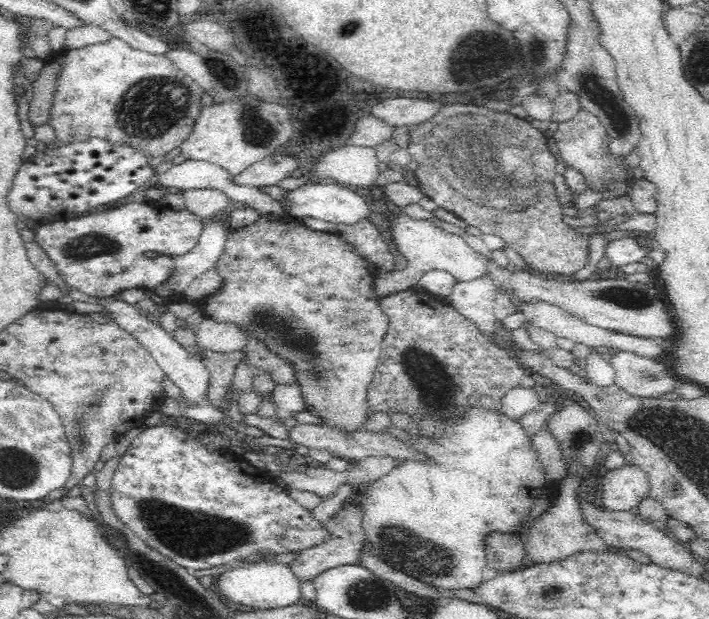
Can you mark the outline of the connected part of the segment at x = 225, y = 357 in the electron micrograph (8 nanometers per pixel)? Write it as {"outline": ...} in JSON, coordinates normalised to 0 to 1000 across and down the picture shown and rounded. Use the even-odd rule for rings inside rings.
{"outline":[[[279,557],[278,578],[291,595],[295,606],[292,632],[288,637],[293,653],[309,658],[315,664],[317,662],[312,648],[316,645],[326,612],[331,604],[330,598],[333,590],[337,583],[350,582],[350,575],[353,575],[350,562],[337,564],[324,570],[310,570]]]}

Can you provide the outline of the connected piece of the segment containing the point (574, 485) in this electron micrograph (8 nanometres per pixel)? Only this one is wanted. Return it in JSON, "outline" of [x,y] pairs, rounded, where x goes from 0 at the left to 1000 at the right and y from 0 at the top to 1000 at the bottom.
{"outline":[[[798,766],[794,774],[795,779],[790,785],[790,795],[787,795],[780,817],[749,848],[745,861],[735,868],[740,877],[745,910],[757,913],[793,908],[819,892],[838,892],[843,897],[872,893],[869,885],[858,882],[852,876],[849,866],[841,859],[841,853],[832,850],[824,834],[821,809],[815,801],[819,795],[821,775],[807,766]]]}

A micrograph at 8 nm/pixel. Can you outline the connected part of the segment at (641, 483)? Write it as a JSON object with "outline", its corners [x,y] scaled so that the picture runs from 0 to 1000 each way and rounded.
{"outline":[[[896,746],[858,759],[850,772],[848,808],[858,826],[889,824],[918,795],[914,764]]]}

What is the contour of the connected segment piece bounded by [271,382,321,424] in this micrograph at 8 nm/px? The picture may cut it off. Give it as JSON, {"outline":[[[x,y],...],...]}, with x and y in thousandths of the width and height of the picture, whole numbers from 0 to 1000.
{"outline":[[[417,617],[412,622],[391,622],[384,635],[384,646],[386,646],[386,658],[389,667],[385,672],[392,685],[416,675],[420,666],[433,662],[439,664],[441,670],[451,672],[453,666],[446,664],[441,656],[427,645],[426,625]]]}

